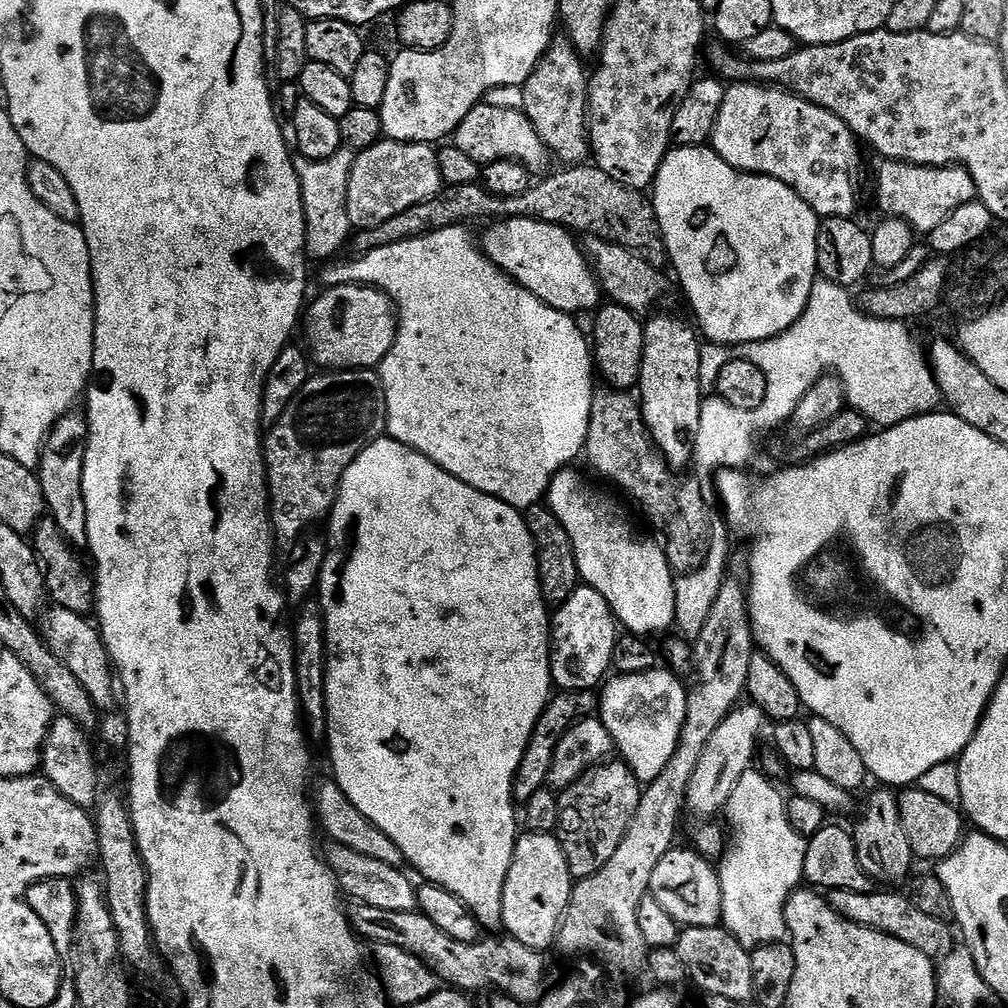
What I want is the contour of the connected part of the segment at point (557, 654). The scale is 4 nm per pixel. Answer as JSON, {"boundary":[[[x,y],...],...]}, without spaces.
{"boundary":[[[581,586],[555,612],[552,628],[550,624],[550,671],[553,685],[560,690],[588,690],[596,686],[592,684],[599,685],[609,675],[607,672],[610,672],[615,652],[615,641],[606,628],[616,626],[618,622],[611,606],[598,590]]]}

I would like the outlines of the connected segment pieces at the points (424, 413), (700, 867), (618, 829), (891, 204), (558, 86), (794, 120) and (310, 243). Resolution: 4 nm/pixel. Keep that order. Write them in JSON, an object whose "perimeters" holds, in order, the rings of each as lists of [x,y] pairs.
{"perimeters":[[[[455,226],[428,232],[424,236],[399,241],[396,244],[382,246],[373,252],[357,255],[357,260],[348,260],[345,264],[328,262],[320,272],[321,285],[358,284],[380,289],[385,296],[394,301],[398,309],[398,335],[396,343],[386,354],[386,358],[378,366],[378,375],[384,390],[384,401],[388,407],[386,432],[393,440],[401,440],[406,447],[421,452],[430,458],[442,470],[446,470],[454,478],[469,484],[474,490],[485,492],[509,509],[527,510],[533,504],[541,503],[546,496],[551,480],[563,468],[569,467],[576,455],[584,452],[584,443],[590,430],[592,417],[592,372],[594,373],[594,352],[590,347],[589,337],[576,325],[577,317],[567,312],[554,310],[543,304],[533,292],[521,288],[503,268],[493,264],[483,251],[472,241],[467,227]]],[[[673,846],[669,852],[654,866],[654,874],[650,883],[651,895],[662,906],[662,910],[672,912],[672,892],[678,903],[684,907],[684,912],[675,913],[676,923],[690,928],[715,928],[721,923],[724,915],[724,891],[720,889],[720,873],[714,867],[713,861],[707,856],[701,856],[691,847]]],[[[605,762],[595,768],[590,768],[568,788],[563,789],[558,796],[558,839],[568,858],[568,869],[576,880],[585,880],[599,870],[603,864],[610,862],[614,850],[622,842],[634,814],[638,810],[638,802],[642,791],[641,781],[636,779],[632,769],[623,763]]],[[[884,160],[880,168],[880,208],[888,218],[905,220],[917,233],[927,234],[958,206],[977,199],[976,187],[963,166],[934,168],[926,164],[906,164]]],[[[545,58],[540,65],[533,70],[530,78],[522,85],[524,90],[524,111],[528,115],[528,120],[534,126],[538,138],[544,143],[545,149],[553,157],[561,160],[564,166],[580,166],[585,163],[584,159],[590,156],[590,141],[588,139],[588,90],[590,87],[590,76],[586,71],[572,72],[568,64],[563,64],[560,60]]],[[[759,82],[733,83],[724,93],[722,110],[712,131],[710,147],[740,172],[755,172],[758,176],[769,176],[790,186],[821,218],[852,218],[857,215],[856,207],[860,204],[860,167],[864,164],[860,157],[862,144],[846,126],[846,122],[842,122],[842,118],[830,114],[825,108]]],[[[341,148],[328,159],[312,160],[297,153],[293,157],[296,174],[299,176],[301,205],[306,215],[307,257],[319,262],[331,259],[353,233],[354,214],[345,210],[344,185],[350,182],[352,166],[357,153],[353,149]]]]}

